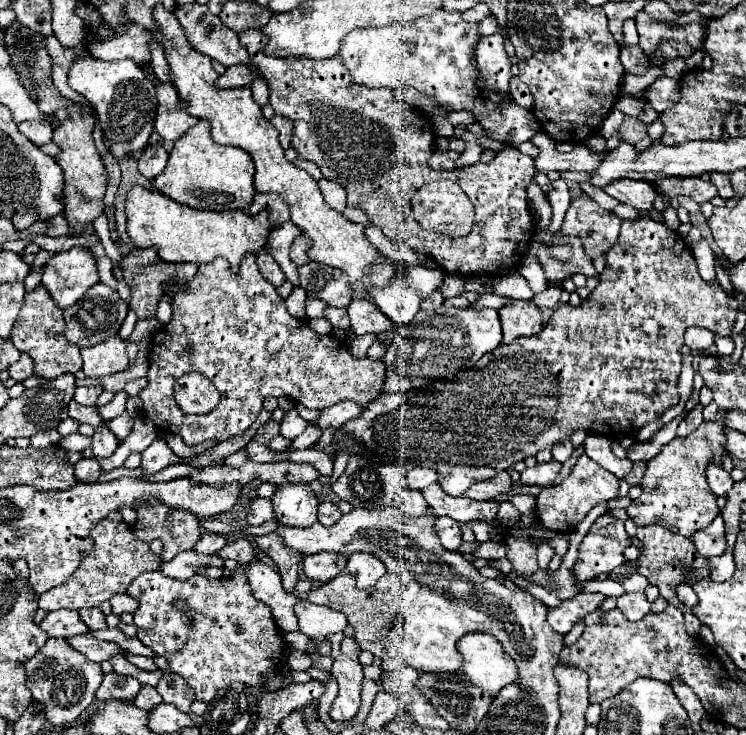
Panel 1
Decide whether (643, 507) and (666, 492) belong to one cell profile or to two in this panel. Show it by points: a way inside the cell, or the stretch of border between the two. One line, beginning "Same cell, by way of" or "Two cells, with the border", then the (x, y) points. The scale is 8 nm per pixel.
Same cell, by way of (650, 509)

